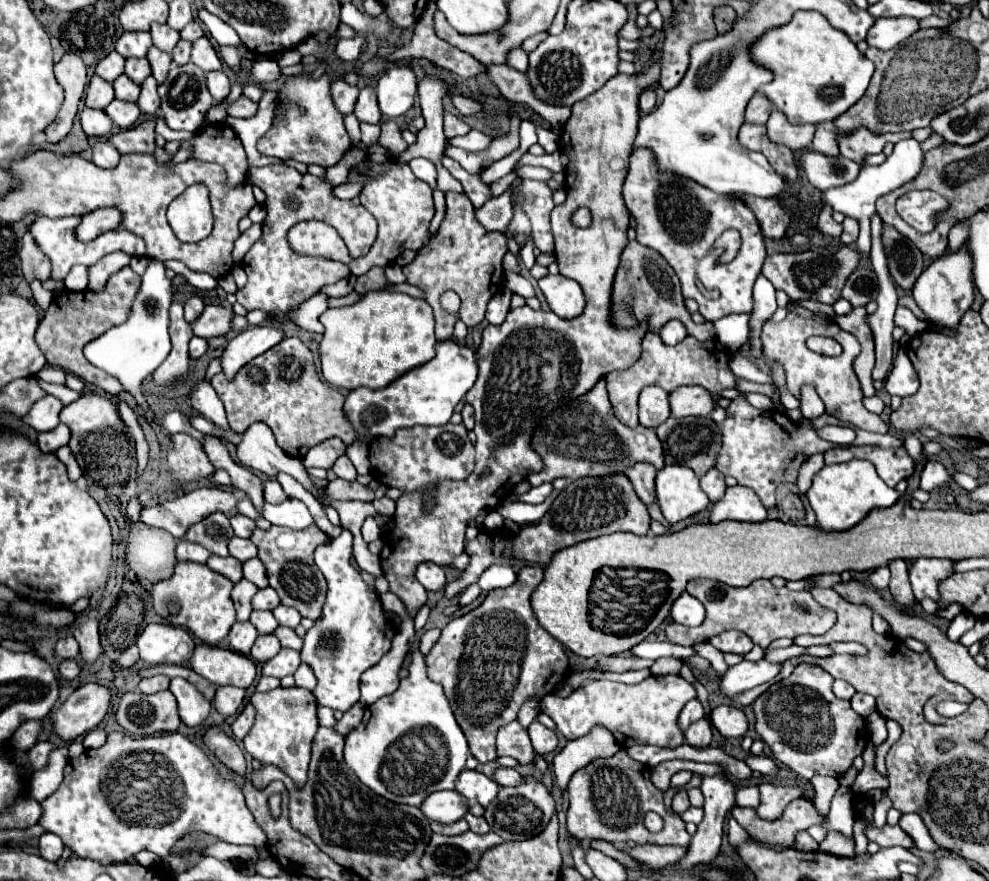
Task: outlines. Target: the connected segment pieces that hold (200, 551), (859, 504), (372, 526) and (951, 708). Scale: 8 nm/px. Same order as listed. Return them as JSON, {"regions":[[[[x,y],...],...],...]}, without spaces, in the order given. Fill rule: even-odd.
{"regions":[[[[180,541],[176,547],[176,559],[178,561],[194,561],[194,563],[206,563],[206,559],[210,557],[210,551],[190,543],[190,541]]],[[[852,459],[846,463],[822,467],[820,473],[814,477],[812,487],[808,489],[806,497],[822,529],[850,529],[856,523],[860,523],[868,515],[870,509],[894,505],[900,493],[888,487],[880,479],[880,475],[876,473],[876,467],[870,461]]],[[[366,517],[364,525],[362,525],[362,537],[364,537],[366,543],[376,541],[380,537],[380,527],[376,523],[376,517]]],[[[942,701],[937,705],[936,709],[940,715],[950,718],[963,713],[968,706],[968,704],[955,701]]]]}

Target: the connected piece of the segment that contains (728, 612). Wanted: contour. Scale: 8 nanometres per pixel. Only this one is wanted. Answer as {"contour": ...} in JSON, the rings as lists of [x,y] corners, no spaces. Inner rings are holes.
{"contour":[[[700,579],[700,581],[690,581],[686,591],[704,603],[706,619],[702,625],[692,627],[692,629],[684,629],[678,623],[668,623],[666,637],[670,643],[678,643],[678,645],[702,643],[724,631],[736,629],[736,631],[746,633],[754,643],[758,643],[758,645],[762,645],[762,649],[766,649],[774,639],[780,639],[780,637],[794,639],[802,633],[822,635],[836,621],[836,613],[820,607],[812,599],[810,591],[806,591],[806,589],[788,591],[786,587],[776,589],[768,579],[752,581],[748,587],[730,587],[730,585],[722,585],[718,581]]]}

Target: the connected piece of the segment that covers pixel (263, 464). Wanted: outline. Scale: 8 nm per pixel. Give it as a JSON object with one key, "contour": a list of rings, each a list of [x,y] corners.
{"contour":[[[254,423],[246,433],[242,433],[242,441],[238,443],[238,459],[242,465],[252,467],[256,471],[262,471],[266,475],[276,475],[278,471],[284,471],[298,479],[314,497],[318,497],[318,489],[306,475],[306,469],[302,467],[300,459],[294,459],[286,455],[274,441],[274,435],[270,433],[270,427],[264,423]]]}

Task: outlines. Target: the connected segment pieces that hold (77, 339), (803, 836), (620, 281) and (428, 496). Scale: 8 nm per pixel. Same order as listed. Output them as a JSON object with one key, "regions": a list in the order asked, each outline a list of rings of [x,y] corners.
{"regions":[[[[126,267],[108,279],[106,289],[102,293],[92,293],[88,289],[80,291],[80,293],[72,293],[72,291],[58,293],[54,297],[50,309],[44,313],[44,319],[36,331],[36,343],[38,343],[40,351],[44,353],[46,361],[54,367],[60,367],[68,373],[78,375],[86,383],[92,383],[110,395],[118,395],[122,391],[122,385],[114,377],[106,375],[104,371],[100,371],[92,363],[88,363],[86,357],[82,355],[82,347],[88,341],[96,339],[100,333],[108,331],[110,327],[126,321],[126,317],[132,309],[132,301],[134,301],[136,293],[140,291],[140,285],[142,285],[140,275],[136,275],[130,267]]],[[[802,831],[802,833],[798,833],[798,837],[794,841],[794,849],[798,849],[798,851],[816,851],[818,843],[806,831]]],[[[630,241],[622,253],[622,261],[612,285],[610,303],[610,321],[618,329],[632,329],[640,323],[646,323],[650,331],[660,331],[668,321],[678,319],[686,325],[688,335],[696,337],[698,341],[708,341],[716,335],[714,325],[696,325],[692,321],[692,315],[684,305],[680,281],[674,269],[666,265],[666,259],[654,249],[640,245],[638,241]]],[[[446,423],[442,427],[412,427],[400,429],[392,439],[372,439],[370,441],[370,473],[372,477],[386,485],[402,489],[404,493],[422,495],[422,511],[430,513],[434,509],[436,487],[450,479],[466,479],[474,469],[474,445],[466,435],[464,425]]]]}

